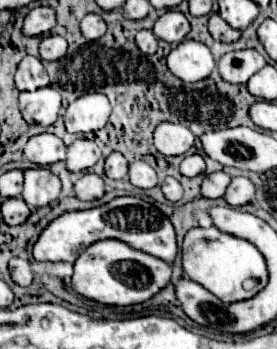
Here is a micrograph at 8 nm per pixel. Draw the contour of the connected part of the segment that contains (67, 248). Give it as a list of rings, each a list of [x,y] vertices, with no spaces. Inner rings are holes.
[[[116,197],[106,205],[88,209],[88,211],[70,211],[54,219],[38,237],[34,245],[34,259],[36,261],[68,261],[74,263],[80,253],[90,247],[96,241],[102,239],[118,239],[130,245],[132,249],[138,249],[142,253],[154,255],[166,263],[174,263],[178,255],[178,245],[176,245],[176,233],[170,223],[170,219],[156,209],[152,203],[142,201],[140,197]]]

